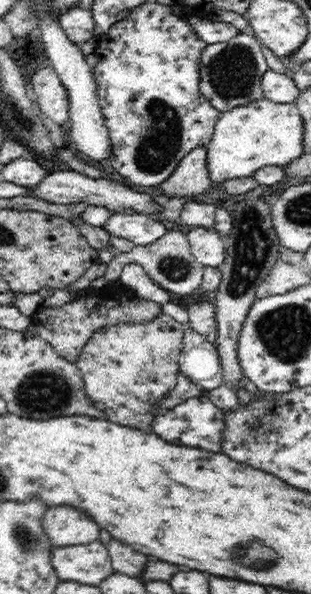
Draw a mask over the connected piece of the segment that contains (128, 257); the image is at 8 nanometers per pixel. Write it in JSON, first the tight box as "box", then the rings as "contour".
{"box":[104,228,204,294],"contour":[[[170,228],[166,234],[146,246],[136,245],[130,252],[118,253],[105,265],[104,276],[107,281],[113,282],[120,279],[123,266],[130,263],[140,265],[146,274],[158,285],[174,294],[192,294],[202,284],[204,265],[196,260],[192,254],[187,235],[181,231]]]}

